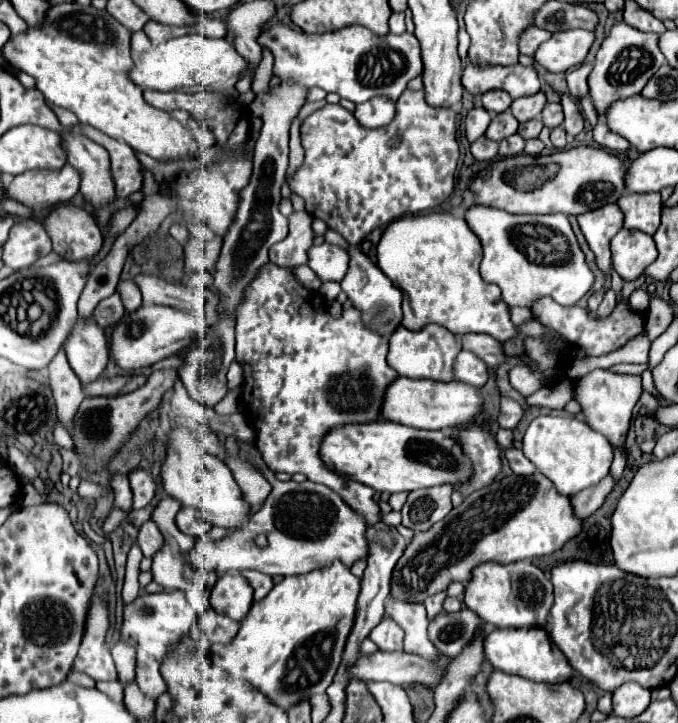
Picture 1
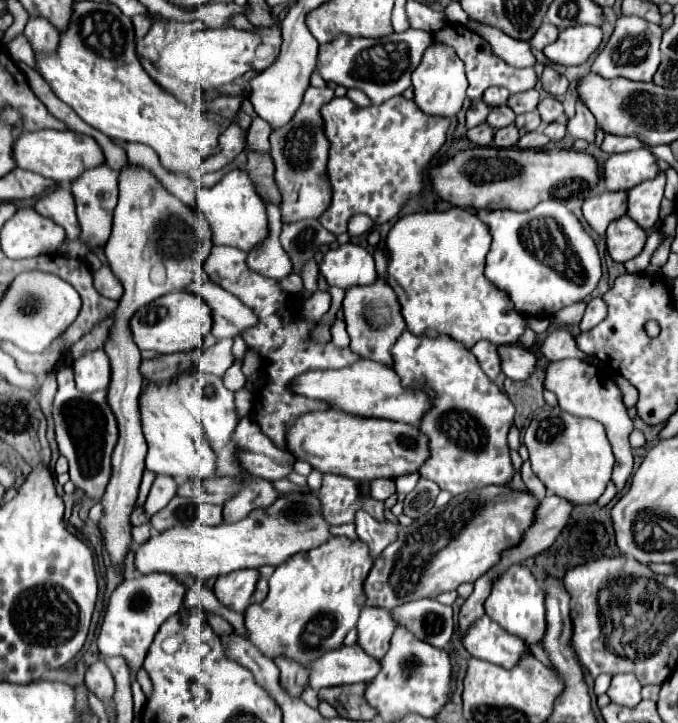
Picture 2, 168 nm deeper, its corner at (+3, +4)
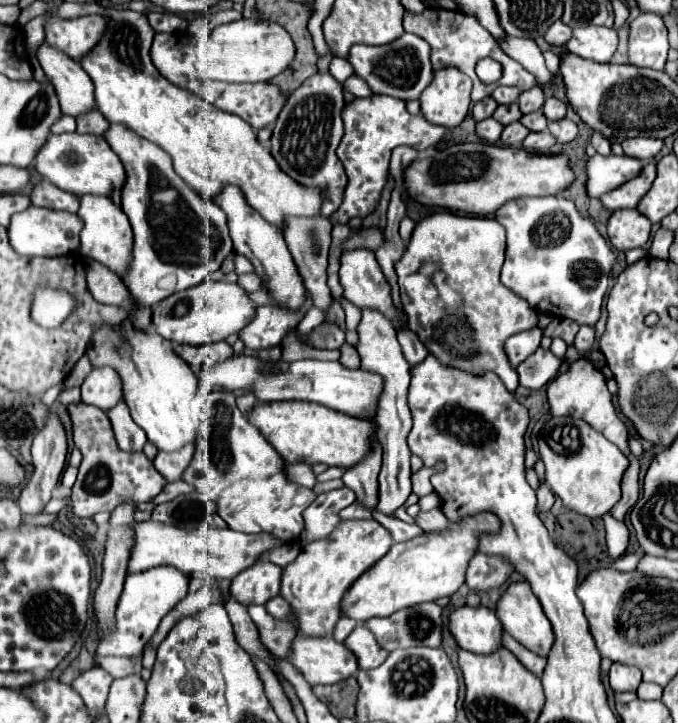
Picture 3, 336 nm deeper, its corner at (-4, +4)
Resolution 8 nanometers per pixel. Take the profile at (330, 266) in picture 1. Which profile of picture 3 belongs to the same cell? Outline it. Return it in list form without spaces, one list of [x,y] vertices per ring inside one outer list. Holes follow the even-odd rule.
[[[345,250],[341,256],[339,282],[343,286],[343,296],[355,306],[379,308],[393,320],[393,324],[397,318],[401,318],[391,302],[391,286],[385,280],[381,266],[371,250]]]

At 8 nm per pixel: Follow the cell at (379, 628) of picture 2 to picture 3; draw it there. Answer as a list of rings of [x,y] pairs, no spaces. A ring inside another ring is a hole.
[[[359,624],[345,640],[345,644],[351,648],[351,652],[355,652],[355,656],[359,656],[359,666],[363,670],[377,668],[389,656],[389,652],[377,644],[373,632],[365,624]]]

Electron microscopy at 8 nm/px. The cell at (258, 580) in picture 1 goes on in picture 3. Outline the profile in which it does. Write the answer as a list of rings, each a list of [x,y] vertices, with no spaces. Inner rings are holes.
[[[275,596],[271,598],[267,604],[265,604],[267,612],[273,616],[273,618],[279,618],[279,620],[285,620],[287,618],[287,602],[281,598],[281,596]]]

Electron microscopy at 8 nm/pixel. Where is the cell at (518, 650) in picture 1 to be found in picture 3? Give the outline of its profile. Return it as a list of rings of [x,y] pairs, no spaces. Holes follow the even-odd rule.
[[[463,606],[449,616],[449,630],[463,650],[493,654],[503,648],[503,624],[487,606]]]

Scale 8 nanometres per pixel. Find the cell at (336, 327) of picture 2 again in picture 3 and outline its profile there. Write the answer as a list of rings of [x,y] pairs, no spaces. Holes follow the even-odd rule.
[[[345,342],[345,344],[339,348],[339,352],[341,352],[339,362],[341,362],[343,366],[347,366],[347,368],[357,368],[357,366],[359,366],[359,354],[357,354],[355,346],[351,346],[349,342]]]

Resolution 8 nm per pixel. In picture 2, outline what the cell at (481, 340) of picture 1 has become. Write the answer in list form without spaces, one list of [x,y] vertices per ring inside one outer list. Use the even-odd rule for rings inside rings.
[[[500,346],[500,358],[502,358],[502,372],[512,380],[526,380],[532,376],[540,354],[520,348],[520,346]]]

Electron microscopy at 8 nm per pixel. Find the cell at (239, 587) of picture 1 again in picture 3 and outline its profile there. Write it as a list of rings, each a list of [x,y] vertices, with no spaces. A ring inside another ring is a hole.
[[[257,562],[231,580],[231,598],[243,606],[265,604],[271,596],[279,594],[281,572],[283,570],[271,562]]]

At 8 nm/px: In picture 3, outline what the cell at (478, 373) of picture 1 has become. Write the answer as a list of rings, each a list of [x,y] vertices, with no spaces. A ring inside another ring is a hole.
[[[533,328],[533,330],[521,332],[521,334],[513,334],[511,338],[507,338],[505,354],[507,354],[507,360],[511,362],[513,368],[517,368],[531,352],[535,352],[539,348],[541,336],[543,336],[543,330],[541,328]]]

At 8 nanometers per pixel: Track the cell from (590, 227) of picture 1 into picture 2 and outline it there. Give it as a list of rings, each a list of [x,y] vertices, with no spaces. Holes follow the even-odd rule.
[[[606,190],[602,194],[596,194],[584,200],[582,214],[590,224],[590,228],[596,230],[598,234],[604,234],[612,220],[626,214],[626,198],[628,198],[626,190],[620,190],[620,192]]]

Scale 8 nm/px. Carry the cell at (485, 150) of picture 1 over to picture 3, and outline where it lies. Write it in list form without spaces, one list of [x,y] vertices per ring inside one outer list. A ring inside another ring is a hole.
[[[487,118],[487,120],[477,122],[477,136],[481,140],[487,140],[487,142],[495,144],[499,140],[501,132],[503,132],[503,126],[497,120],[493,120],[493,118]]]

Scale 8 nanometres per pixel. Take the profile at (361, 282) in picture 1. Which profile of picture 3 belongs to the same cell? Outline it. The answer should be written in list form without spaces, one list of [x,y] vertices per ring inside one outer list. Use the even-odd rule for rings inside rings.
[[[373,308],[361,310],[361,322],[357,326],[359,344],[357,352],[361,356],[361,368],[369,372],[379,372],[385,380],[383,396],[379,398],[379,416],[375,418],[379,424],[379,442],[383,448],[383,466],[379,474],[379,504],[377,510],[393,514],[399,506],[405,504],[411,494],[411,468],[409,468],[409,446],[407,436],[411,432],[411,410],[407,406],[407,388],[409,388],[409,366],[403,358],[401,344],[397,340],[397,332],[391,320]]]

